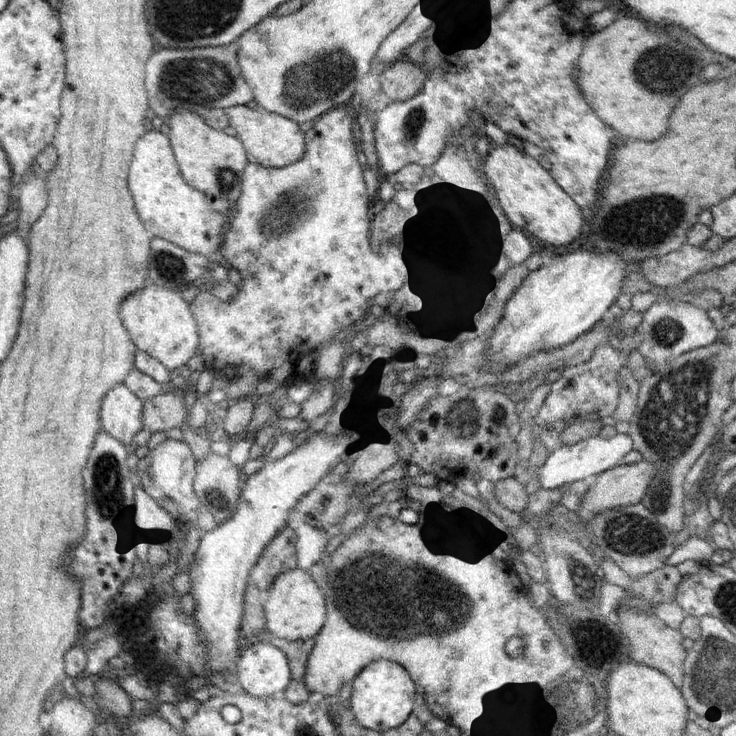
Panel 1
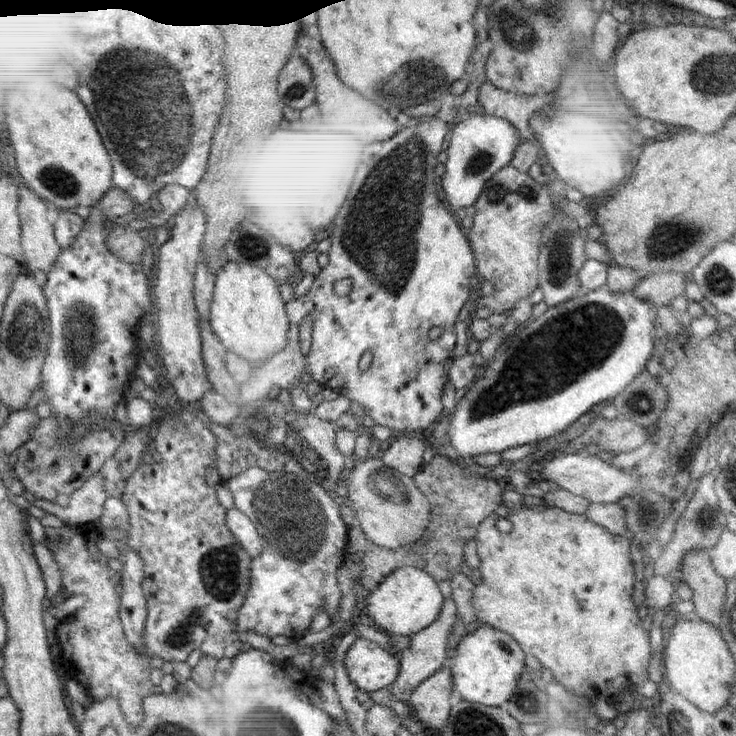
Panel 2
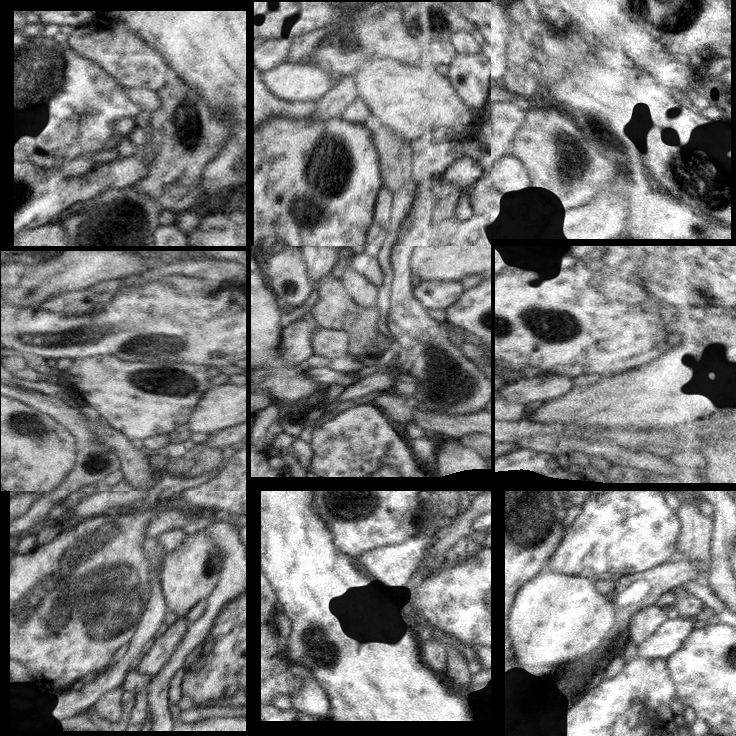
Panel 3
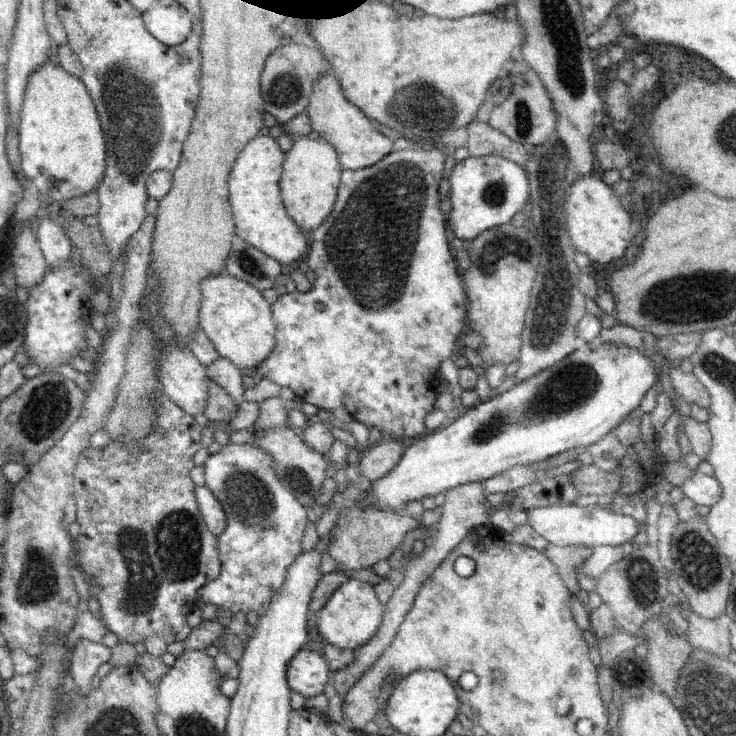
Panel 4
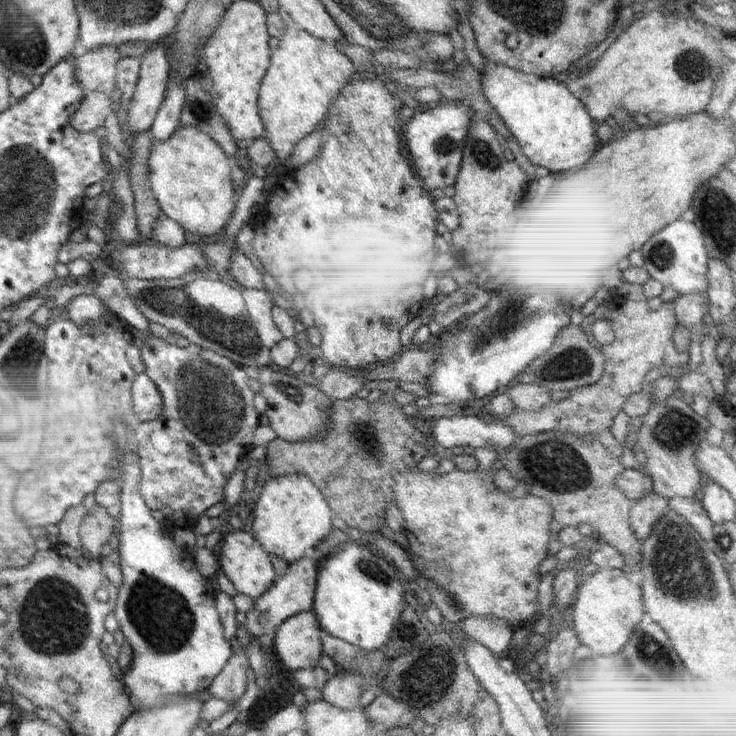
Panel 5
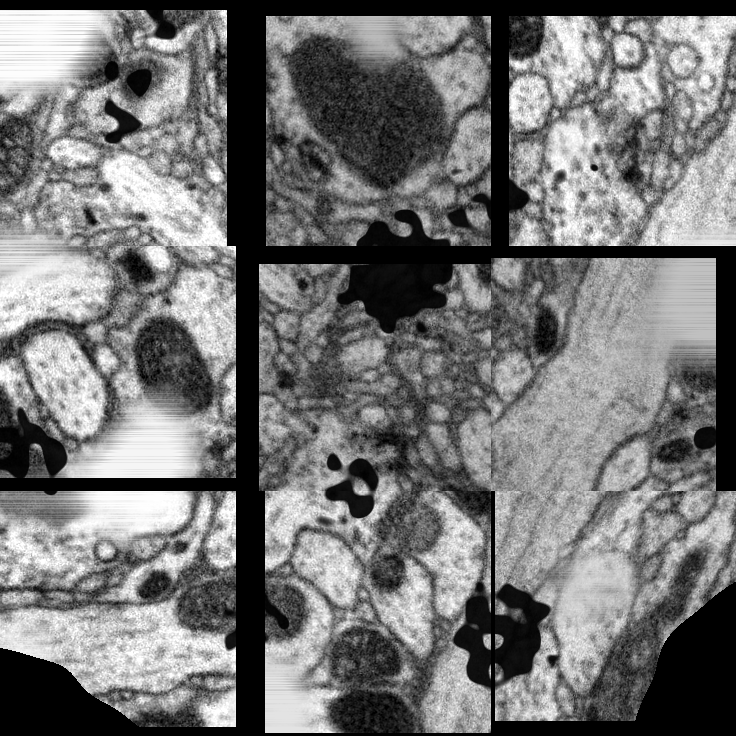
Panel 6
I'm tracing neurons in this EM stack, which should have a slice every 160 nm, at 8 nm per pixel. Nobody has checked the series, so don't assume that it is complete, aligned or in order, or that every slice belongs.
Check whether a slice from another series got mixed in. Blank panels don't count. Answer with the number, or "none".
3

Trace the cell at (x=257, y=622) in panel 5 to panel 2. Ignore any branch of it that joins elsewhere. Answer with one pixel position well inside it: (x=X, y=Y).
(x=427, y=655)

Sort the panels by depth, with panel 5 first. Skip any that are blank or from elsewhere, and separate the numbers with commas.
5, 2, 4, 1, 6

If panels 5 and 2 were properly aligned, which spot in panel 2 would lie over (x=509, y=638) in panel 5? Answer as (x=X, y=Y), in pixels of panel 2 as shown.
(x=605, y=685)

